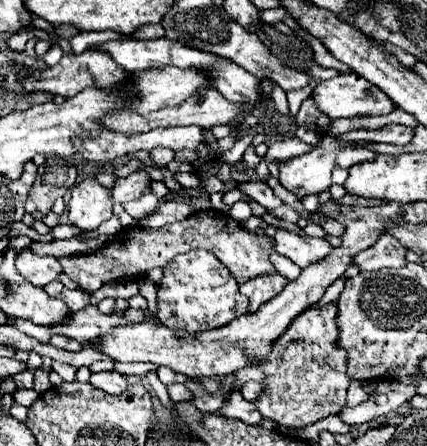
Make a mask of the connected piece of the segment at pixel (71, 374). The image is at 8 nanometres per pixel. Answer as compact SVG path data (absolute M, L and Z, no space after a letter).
M53 361L53 363L51 363L51 369L53 369L55 373L59 373L59 377L61 377L63 381L73 381L73 379L75 379L75 367L69 367L69 365L65 365L65 363Z

